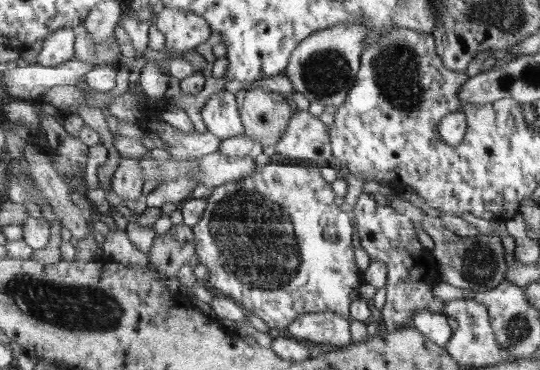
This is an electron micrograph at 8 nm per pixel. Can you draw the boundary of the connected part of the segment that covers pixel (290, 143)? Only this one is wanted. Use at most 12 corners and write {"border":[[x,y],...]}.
{"border":[[294,109],[276,158],[334,162],[328,126]]}

